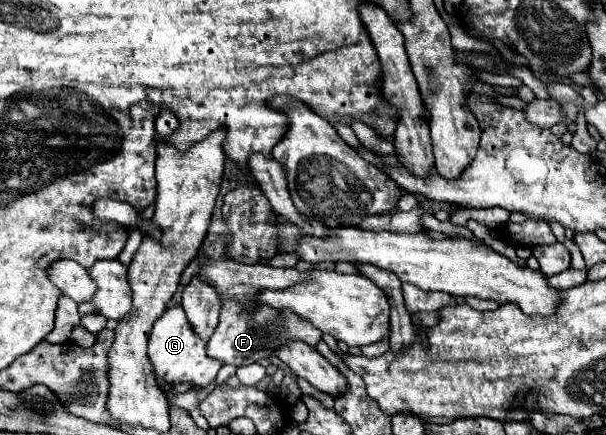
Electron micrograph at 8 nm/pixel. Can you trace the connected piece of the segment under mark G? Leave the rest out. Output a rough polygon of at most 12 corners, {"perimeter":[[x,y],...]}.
{"perimeter":[[182,307],[148,339],[156,383],[206,387],[222,363],[206,355]]}

